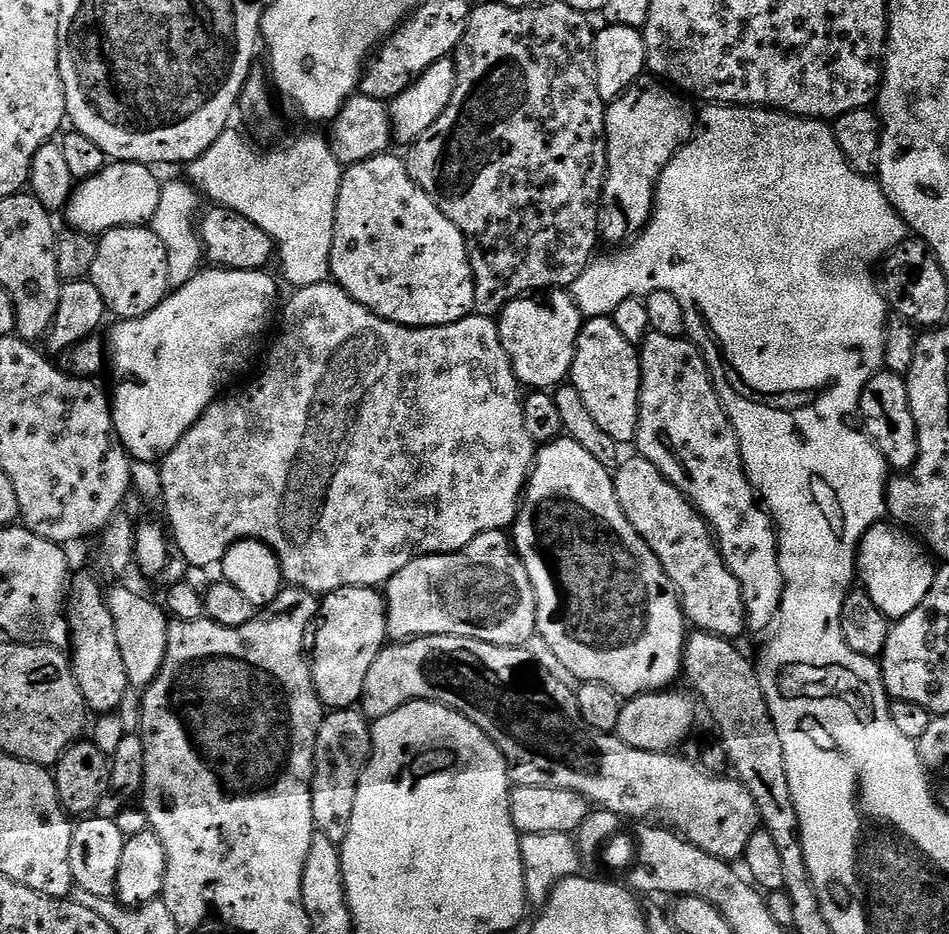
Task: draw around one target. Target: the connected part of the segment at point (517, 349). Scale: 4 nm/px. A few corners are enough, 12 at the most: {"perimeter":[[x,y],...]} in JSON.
{"perimeter":[[575,295],[517,298],[498,317],[516,379],[552,390],[572,375],[585,317]]}

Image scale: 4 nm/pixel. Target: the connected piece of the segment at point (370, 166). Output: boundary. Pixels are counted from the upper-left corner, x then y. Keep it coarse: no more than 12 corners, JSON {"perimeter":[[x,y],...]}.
{"perimeter":[[375,156],[344,169],[331,279],[407,328],[473,315],[468,242]]}

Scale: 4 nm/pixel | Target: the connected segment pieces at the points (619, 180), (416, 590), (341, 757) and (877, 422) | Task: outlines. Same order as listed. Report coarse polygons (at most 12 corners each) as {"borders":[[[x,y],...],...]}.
{"borders":[[[656,78],[607,105],[600,235],[643,232],[694,112]],[[509,533],[386,585],[393,641],[527,645],[536,599]],[[337,708],[318,730],[312,805],[319,835],[343,844],[372,724]],[[881,370],[858,420],[889,469],[916,465],[908,382]]]}

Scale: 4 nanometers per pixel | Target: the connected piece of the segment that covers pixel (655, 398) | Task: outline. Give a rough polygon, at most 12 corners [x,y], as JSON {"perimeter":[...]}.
{"perimeter":[[638,351],[635,447],[700,511],[767,633],[776,526],[704,353]]}

